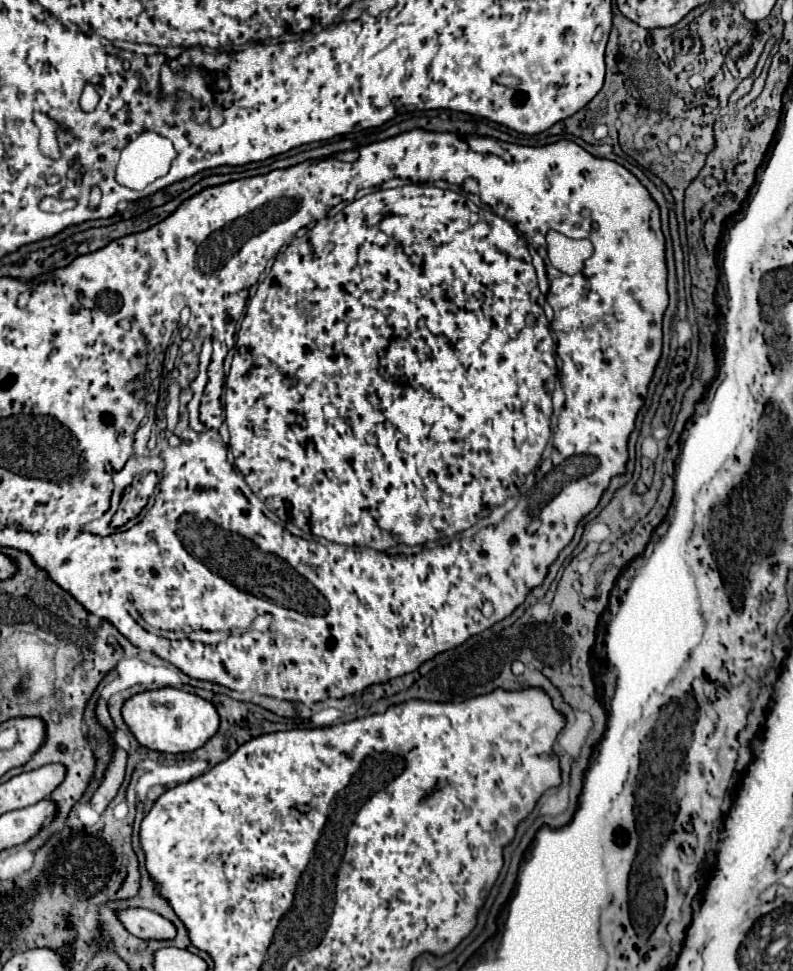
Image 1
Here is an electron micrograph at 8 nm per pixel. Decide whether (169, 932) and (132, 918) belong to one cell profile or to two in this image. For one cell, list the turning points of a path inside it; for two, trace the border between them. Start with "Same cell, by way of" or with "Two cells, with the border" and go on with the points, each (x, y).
Same cell, by way of (151, 918)

